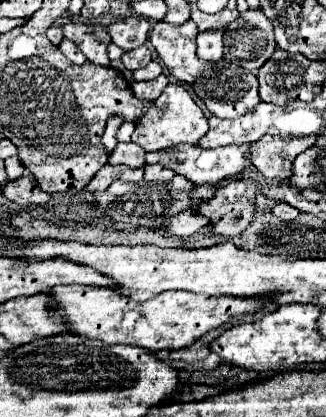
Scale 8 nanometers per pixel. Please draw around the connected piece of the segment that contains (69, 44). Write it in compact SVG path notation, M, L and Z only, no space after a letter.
M64 38L62 42L60 42L60 46L58 46L60 50L62 50L62 54L68 58L68 60L72 60L74 64L84 64L86 62L86 56L80 52L80 48L72 42L72 40L68 40L68 38Z

